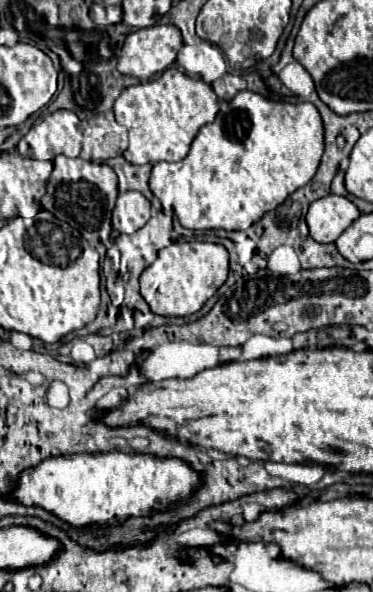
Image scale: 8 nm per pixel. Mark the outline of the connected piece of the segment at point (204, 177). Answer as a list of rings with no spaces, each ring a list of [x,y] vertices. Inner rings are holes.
[[[240,91],[230,103],[224,103],[222,105],[222,109],[216,115],[214,123],[208,123],[208,125],[204,125],[198,131],[198,135],[196,135],[196,139],[194,139],[194,143],[190,147],[190,153],[182,161],[154,165],[152,177],[150,177],[150,189],[160,199],[164,211],[166,213],[172,211],[172,215],[176,215],[178,221],[180,221],[180,225],[186,227],[186,229],[202,229],[202,231],[206,231],[206,229],[226,229],[226,231],[242,231],[242,229],[248,229],[250,225],[254,225],[256,221],[260,221],[264,213],[276,209],[290,193],[294,193],[296,189],[304,187],[314,177],[314,173],[316,173],[316,169],[320,165],[322,153],[324,153],[324,125],[322,125],[322,119],[320,119],[318,109],[312,103],[270,101],[270,99],[266,99],[266,97],[262,97],[262,95],[254,93],[254,91]]]

